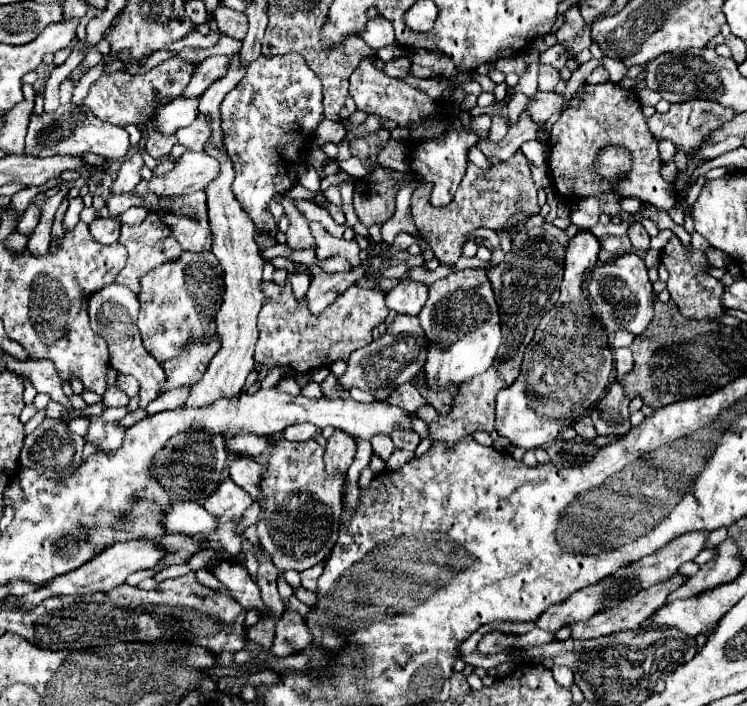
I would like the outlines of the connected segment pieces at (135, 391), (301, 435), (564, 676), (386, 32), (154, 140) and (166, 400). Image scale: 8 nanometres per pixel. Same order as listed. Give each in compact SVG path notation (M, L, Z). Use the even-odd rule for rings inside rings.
M121 375L119 377L119 389L123 389L129 397L139 395L139 385L137 385L135 377L129 377L129 375Z
M297 423L297 425L291 425L289 429L283 431L283 439L301 443L301 441L309 441L309 439L313 439L313 437L319 435L319 433L321 433L321 429L317 429L315 425L309 425L309 423Z
M554 665L551 670L554 679L560 685L570 688L574 684L574 674L569 667Z
M381 16L368 20L360 36L375 51L395 42L393 26Z
M149 133L149 141L147 141L147 153L155 159L165 159L169 157L171 149L175 145L175 137L165 137L165 135L159 135L159 133Z
M185 385L185 389L171 389L169 393L161 393L157 397L157 401L151 401L147 407L147 413L157 413L157 411L165 411L165 409L177 409L185 403L185 399L189 397L191 387Z

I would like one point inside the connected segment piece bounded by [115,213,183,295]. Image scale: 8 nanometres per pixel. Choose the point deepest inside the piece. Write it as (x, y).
(150, 244)

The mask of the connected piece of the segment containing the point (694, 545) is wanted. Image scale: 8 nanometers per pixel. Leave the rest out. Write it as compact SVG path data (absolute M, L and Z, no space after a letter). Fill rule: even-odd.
M685 533L685 537L675 537L669 545L663 545L657 553L643 557L627 567L621 567L613 579L639 579L641 589L671 577L683 563L693 561L705 547L709 533Z

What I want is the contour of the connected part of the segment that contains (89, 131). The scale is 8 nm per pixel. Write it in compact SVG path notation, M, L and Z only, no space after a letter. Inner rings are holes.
M83 103L61 105L53 113L37 115L33 113L25 137L25 153L33 157L51 157L51 155L83 155L95 153L109 161L123 161L129 153L129 135L119 125L109 125L99 117L93 117Z

